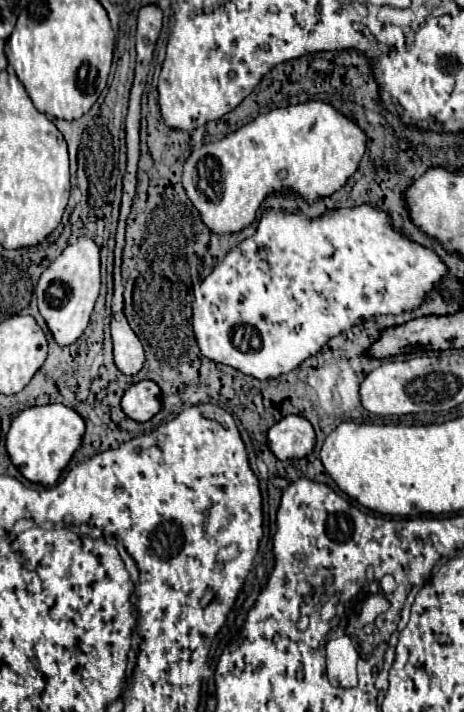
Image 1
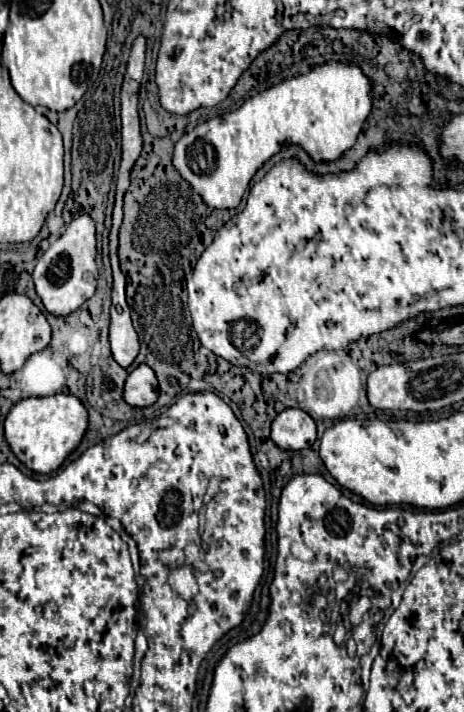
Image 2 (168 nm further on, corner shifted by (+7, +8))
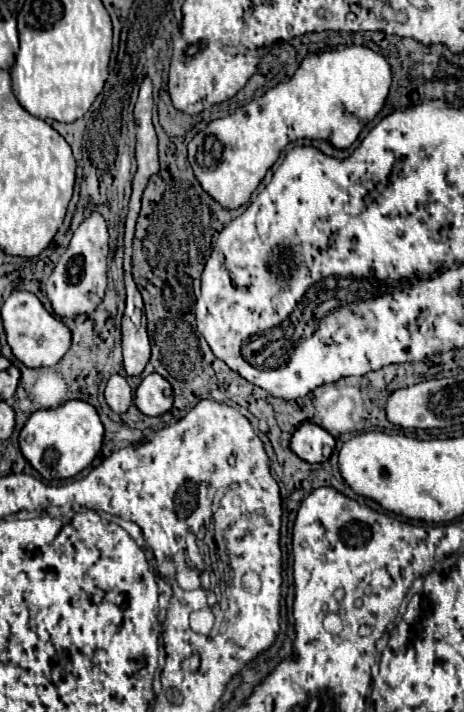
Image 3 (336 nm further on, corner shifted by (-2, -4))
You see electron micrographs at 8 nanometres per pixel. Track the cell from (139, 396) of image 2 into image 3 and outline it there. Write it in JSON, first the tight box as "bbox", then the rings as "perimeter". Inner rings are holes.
{"bbox":[136,374,172,416],"perimeter":[[[148,374],[136,388],[138,410],[146,416],[162,416],[172,408],[172,386],[160,374]]]}

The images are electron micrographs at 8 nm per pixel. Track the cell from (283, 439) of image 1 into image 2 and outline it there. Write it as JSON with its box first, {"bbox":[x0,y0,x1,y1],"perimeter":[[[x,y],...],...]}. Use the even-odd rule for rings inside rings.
{"bbox":[271,408,317,450],"perimeter":[[[287,408],[273,420],[271,440],[283,450],[305,450],[317,440],[317,426],[307,412]]]}

